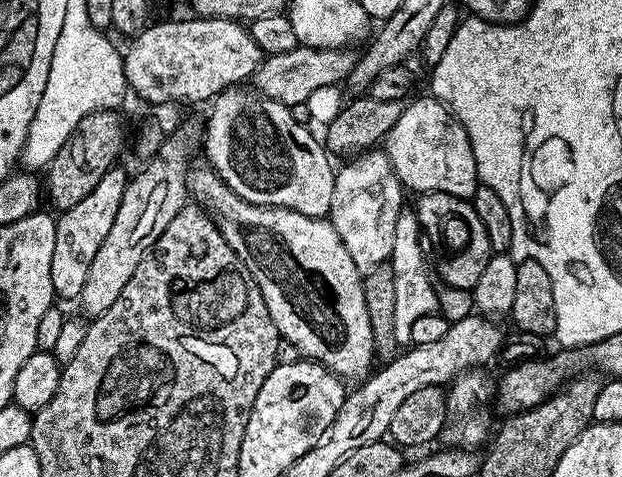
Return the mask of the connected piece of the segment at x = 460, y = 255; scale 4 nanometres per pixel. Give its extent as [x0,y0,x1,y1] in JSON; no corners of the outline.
[413,191,493,291]

